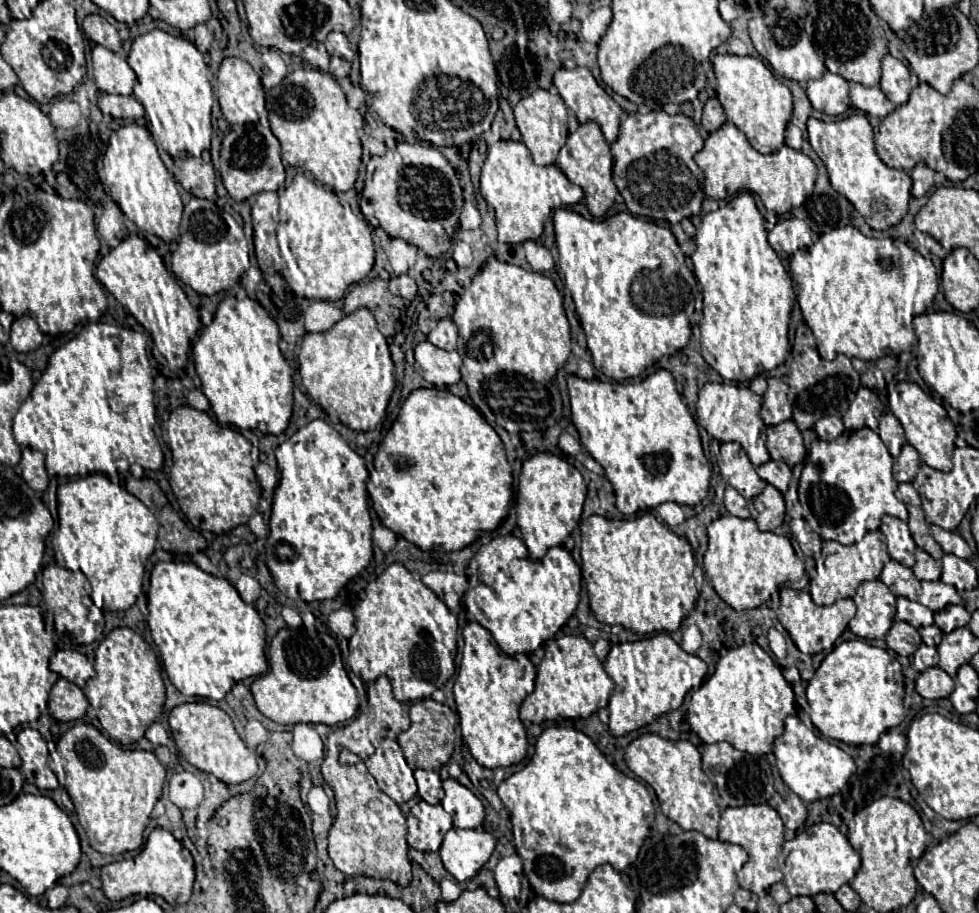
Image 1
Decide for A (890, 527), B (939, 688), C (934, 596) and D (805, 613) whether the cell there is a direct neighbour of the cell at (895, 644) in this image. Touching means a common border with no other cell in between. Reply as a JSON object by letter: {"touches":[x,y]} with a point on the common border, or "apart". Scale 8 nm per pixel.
{"A":"apart","B":"apart","C":"apart","D":"apart"}

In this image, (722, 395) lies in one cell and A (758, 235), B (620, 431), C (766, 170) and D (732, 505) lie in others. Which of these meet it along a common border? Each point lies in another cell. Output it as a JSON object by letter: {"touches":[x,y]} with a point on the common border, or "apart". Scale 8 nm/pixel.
{"A":{"touches":[736,383]},"B":{"touches":[694,418]},"C":"apart","D":"apart"}

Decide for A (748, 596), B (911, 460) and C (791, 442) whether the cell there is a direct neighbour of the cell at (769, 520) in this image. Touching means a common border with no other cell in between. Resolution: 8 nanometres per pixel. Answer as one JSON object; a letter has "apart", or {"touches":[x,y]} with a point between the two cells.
{"A":{"touches":[758,527]},"B":"apart","C":"apart"}

